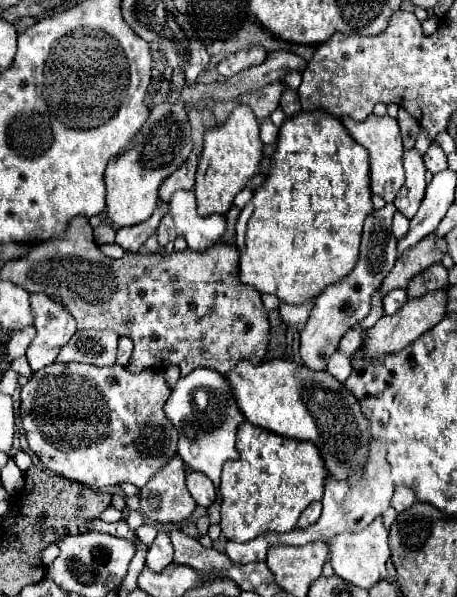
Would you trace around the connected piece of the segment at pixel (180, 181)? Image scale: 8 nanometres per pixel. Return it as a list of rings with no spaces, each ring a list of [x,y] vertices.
[[[192,153],[192,157],[188,157],[188,161],[172,177],[168,177],[168,181],[164,181],[160,189],[160,199],[170,201],[176,191],[192,191],[194,177],[196,177],[196,165],[198,165],[198,157]]]

